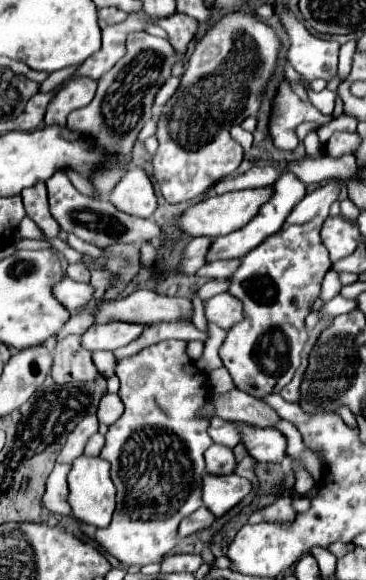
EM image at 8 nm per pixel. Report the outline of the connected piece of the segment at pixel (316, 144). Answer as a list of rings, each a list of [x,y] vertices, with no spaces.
[[[311,130],[307,136],[305,136],[305,140],[303,140],[303,144],[305,144],[305,150],[309,152],[309,154],[317,154],[317,156],[323,156],[323,146],[321,146],[321,142],[319,142],[319,136],[317,136],[317,130]]]

